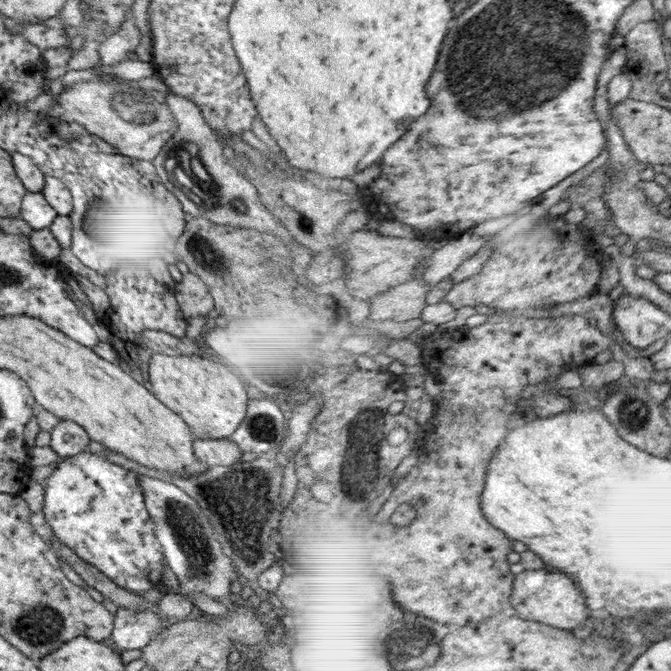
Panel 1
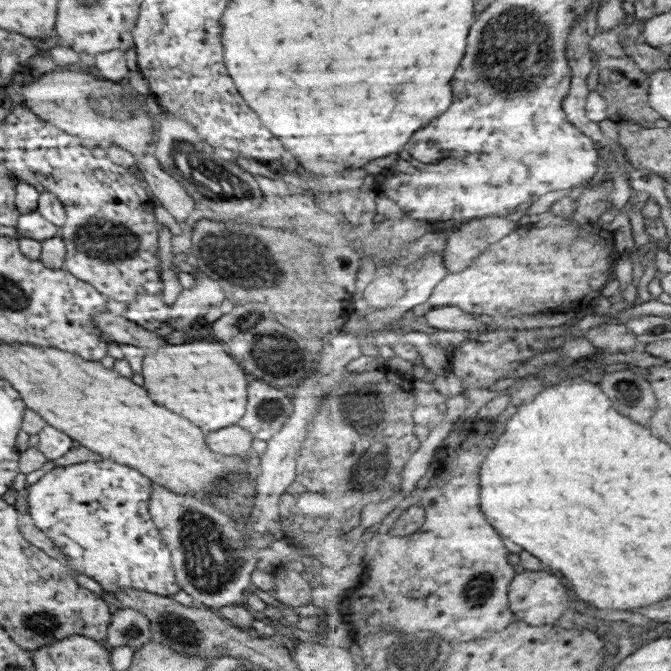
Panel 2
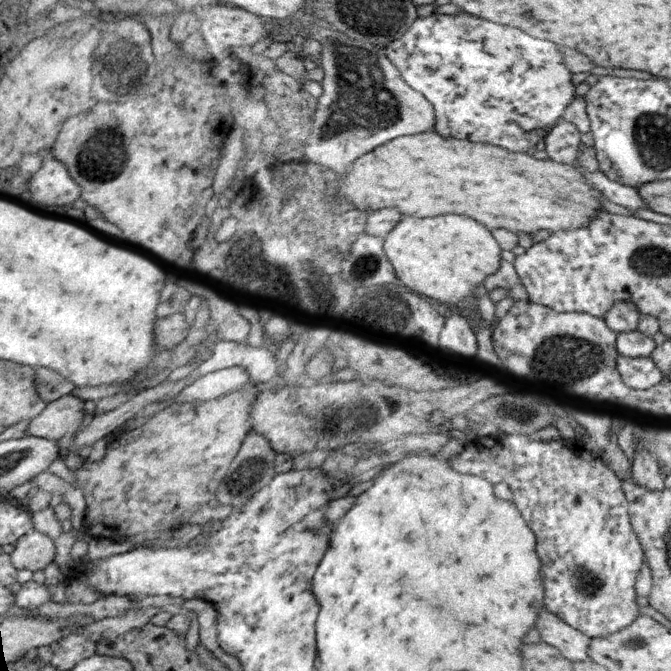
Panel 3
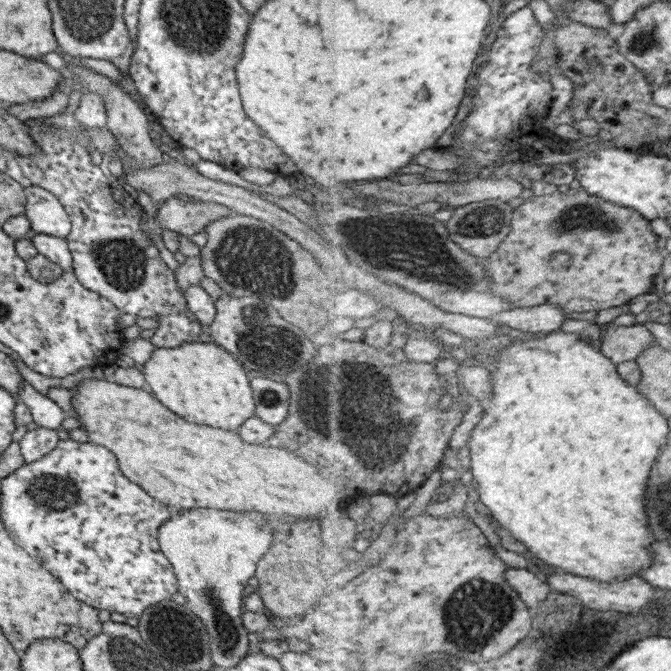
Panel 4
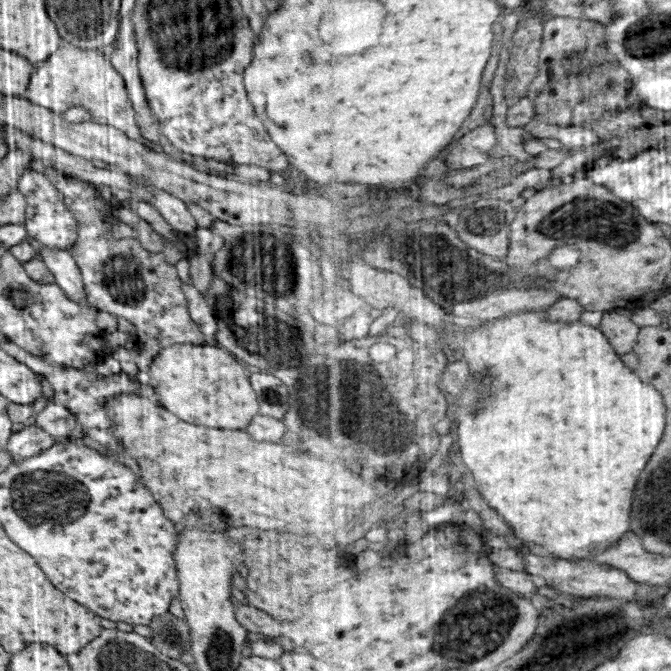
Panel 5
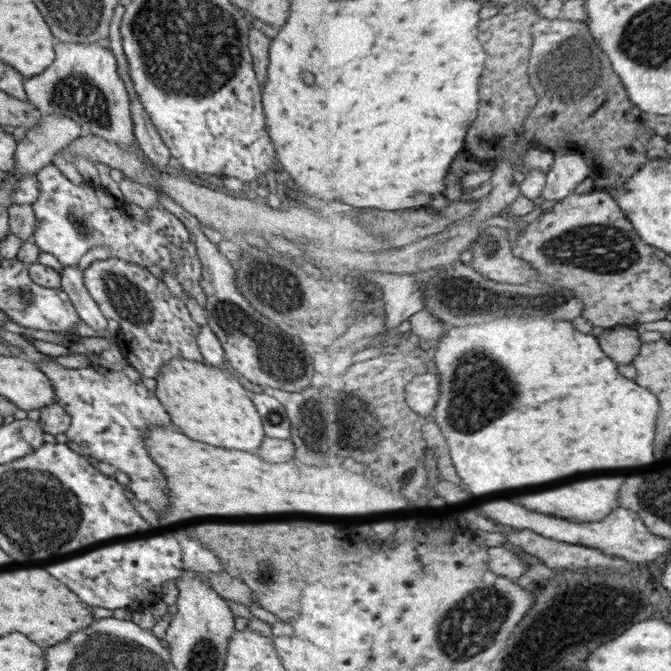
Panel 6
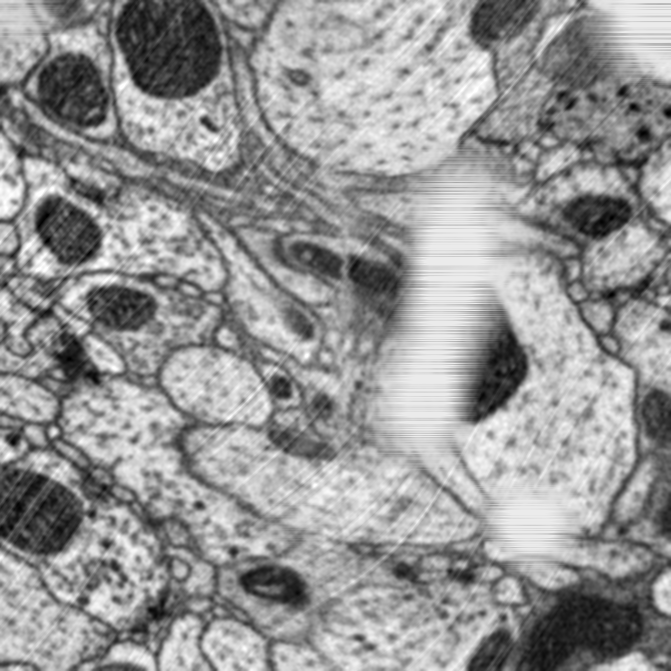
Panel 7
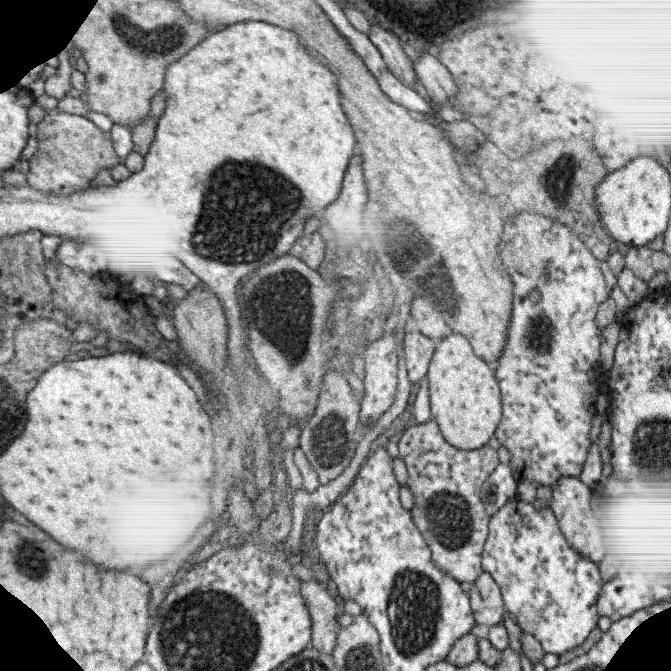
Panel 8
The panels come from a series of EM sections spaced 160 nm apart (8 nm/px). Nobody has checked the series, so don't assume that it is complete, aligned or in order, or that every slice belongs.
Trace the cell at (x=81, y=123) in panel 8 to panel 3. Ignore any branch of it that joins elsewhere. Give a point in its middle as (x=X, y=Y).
(x=168, y=468)

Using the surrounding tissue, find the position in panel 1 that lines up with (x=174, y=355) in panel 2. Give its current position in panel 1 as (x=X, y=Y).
(x=173, y=357)

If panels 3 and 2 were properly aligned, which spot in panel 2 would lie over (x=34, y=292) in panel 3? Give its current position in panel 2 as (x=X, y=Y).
(x=608, y=476)

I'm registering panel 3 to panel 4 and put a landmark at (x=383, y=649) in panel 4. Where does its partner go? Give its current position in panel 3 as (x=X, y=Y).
(x=174, y=73)

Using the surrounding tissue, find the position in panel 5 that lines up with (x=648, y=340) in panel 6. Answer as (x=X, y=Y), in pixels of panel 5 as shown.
(x=651, y=319)

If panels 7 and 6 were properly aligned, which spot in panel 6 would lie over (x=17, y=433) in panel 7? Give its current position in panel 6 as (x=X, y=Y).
(x=23, y=430)

